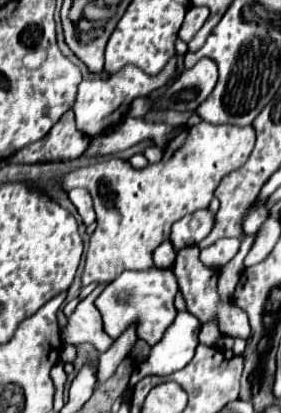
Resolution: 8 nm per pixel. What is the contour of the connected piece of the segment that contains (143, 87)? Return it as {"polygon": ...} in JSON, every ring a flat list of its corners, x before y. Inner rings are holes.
{"polygon":[[171,59,167,63,167,67,159,75,155,75,155,77,151,77,151,75,143,73,141,69,137,69,137,67,131,65,131,67,123,67,121,71,113,73,107,79,81,81,79,93,77,93,77,101,73,105,77,127,90,138,99,133,103,133,107,127,117,125,125,117,125,113,127,113,127,109,129,109,129,105,131,105,131,101,135,97,149,95,153,89,165,85,171,77,175,77,175,59]]}

